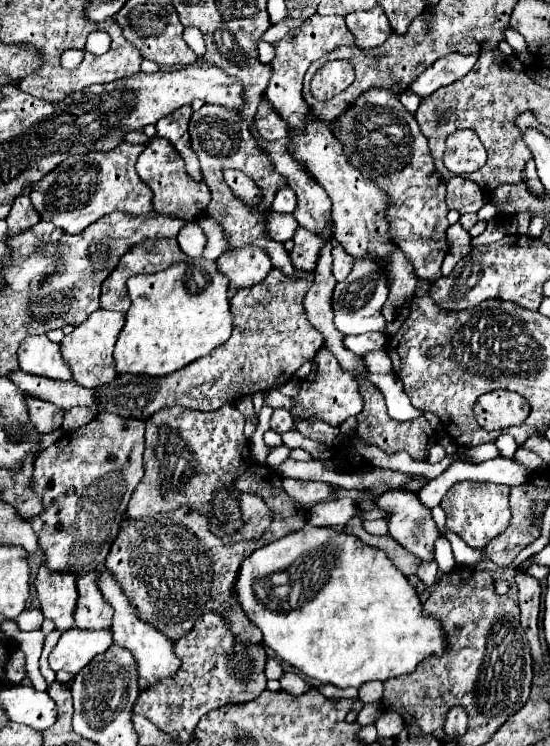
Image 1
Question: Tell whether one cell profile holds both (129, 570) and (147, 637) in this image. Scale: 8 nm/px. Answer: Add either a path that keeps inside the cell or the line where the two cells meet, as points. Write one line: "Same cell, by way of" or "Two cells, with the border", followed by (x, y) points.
Two cells, with the border (110, 573), (125, 592), (127, 599), (134, 607), (137, 617), (153, 627), (153, 629), (158, 629), (167, 637)

